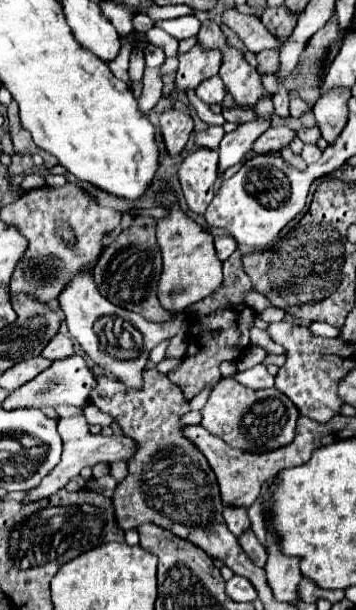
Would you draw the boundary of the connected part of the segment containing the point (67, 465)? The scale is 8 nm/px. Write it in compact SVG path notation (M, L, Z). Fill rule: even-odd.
M83 415L79 417L71 417L71 419L61 419L59 421L59 435L63 439L63 455L61 455L61 461L59 465L41 481L39 487L31 489L29 495L25 497L25 501L37 501L37 499L43 499L47 495L53 495L55 491L63 489L73 477L79 475L79 471L83 467L93 467L97 463L117 463L117 461L129 461L137 449L135 441L125 437L125 435L113 435L113 437L105 437L105 435L93 435L89 431L89 425L85 421Z

